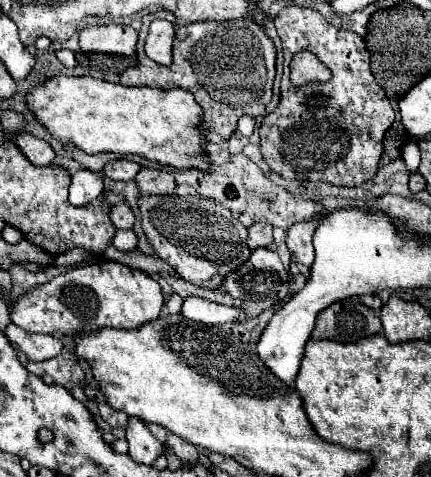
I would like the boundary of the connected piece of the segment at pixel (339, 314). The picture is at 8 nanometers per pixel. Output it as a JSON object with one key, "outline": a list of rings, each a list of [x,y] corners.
{"outline":[[[341,300],[323,310],[317,318],[313,340],[337,340],[357,342],[361,338],[381,332],[381,318],[375,310],[367,308],[359,300]]]}

